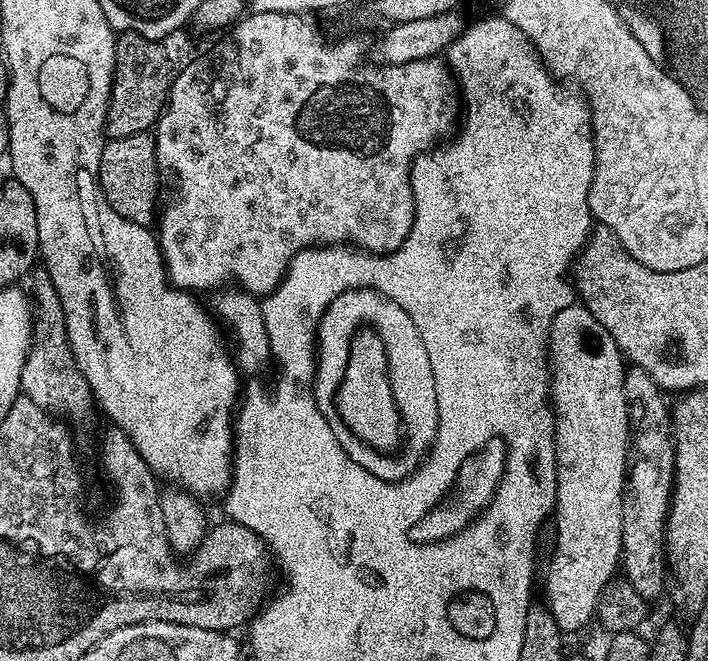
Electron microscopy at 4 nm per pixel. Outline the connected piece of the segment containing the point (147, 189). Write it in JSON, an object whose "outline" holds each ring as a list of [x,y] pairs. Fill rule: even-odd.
{"outline":[[[149,131],[105,141],[102,158],[99,159],[99,186],[111,208],[120,217],[149,227],[158,214],[160,179],[162,174],[156,158],[155,137]]]}

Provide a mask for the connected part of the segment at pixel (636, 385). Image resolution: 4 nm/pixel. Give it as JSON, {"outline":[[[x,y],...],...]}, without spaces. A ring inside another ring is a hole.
{"outline":[[[632,366],[625,371],[624,397],[628,408],[630,465],[623,492],[621,569],[635,592],[646,602],[653,602],[668,584],[664,527],[675,481],[675,433],[663,389],[641,368]]]}

